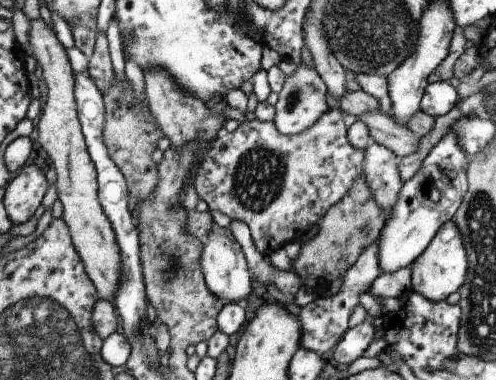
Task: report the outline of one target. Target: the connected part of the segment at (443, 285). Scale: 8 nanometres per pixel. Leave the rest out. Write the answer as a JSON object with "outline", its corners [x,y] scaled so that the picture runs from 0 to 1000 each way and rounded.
{"outline":[[[911,579],[893,587],[857,658],[827,697],[829,766],[849,776],[861,792],[883,797],[897,789],[909,771],[923,768],[923,761],[933,753],[944,689],[917,587]]]}

